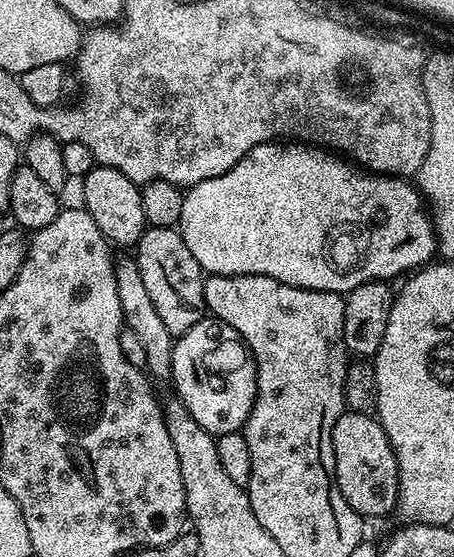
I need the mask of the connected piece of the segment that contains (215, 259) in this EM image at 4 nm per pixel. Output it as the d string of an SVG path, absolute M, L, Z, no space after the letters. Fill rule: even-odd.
M270 143L255 147L231 171L215 175L215 179L203 179L203 183L188 186L183 199L183 215L179 222L179 232L183 243L191 250L191 255L209 275L267 275L279 279L279 283L294 285L300 289L314 289L328 293L347 294L355 287L368 281L392 282L393 277L412 274L430 264L437 253L437 233L433 229L433 219L426 202L416 184L403 177L391 177L379 173L370 173L356 164L350 163L344 156L324 147L314 147L308 143Z

